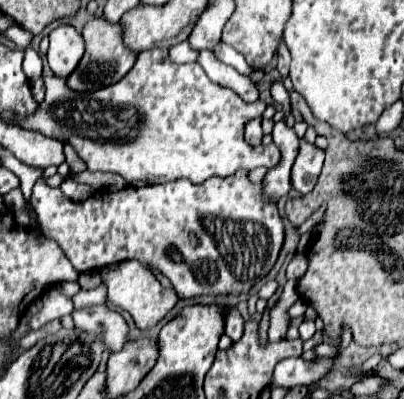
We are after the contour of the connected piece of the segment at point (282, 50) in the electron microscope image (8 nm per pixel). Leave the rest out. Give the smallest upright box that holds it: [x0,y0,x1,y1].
[278,44,290,78]

